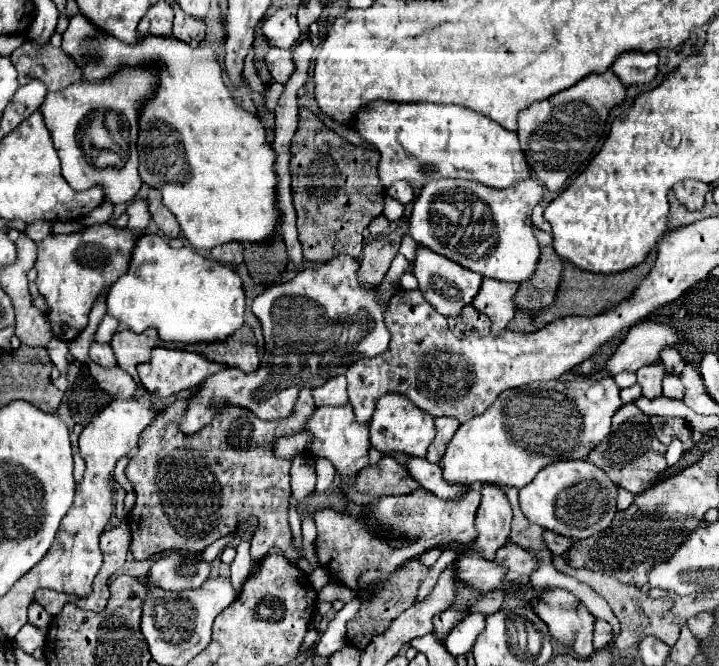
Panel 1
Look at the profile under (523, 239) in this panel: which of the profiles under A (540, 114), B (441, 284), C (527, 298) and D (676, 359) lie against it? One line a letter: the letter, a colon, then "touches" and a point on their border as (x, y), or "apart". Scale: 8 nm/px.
A: touches (538, 181)
B: touches (451, 259)
C: touches (538, 256)
D: apart

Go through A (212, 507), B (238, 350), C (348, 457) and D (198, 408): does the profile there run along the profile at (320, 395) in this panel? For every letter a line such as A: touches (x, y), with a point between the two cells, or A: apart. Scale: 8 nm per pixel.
A: touches (312, 399)
B: apart
C: touches (332, 406)
D: touches (328, 380)

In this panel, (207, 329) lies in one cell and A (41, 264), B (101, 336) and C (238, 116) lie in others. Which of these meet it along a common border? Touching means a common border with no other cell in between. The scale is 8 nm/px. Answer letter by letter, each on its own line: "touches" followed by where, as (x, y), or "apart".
A: touches (128, 262)
B: touches (113, 317)
C: touches (192, 247)

